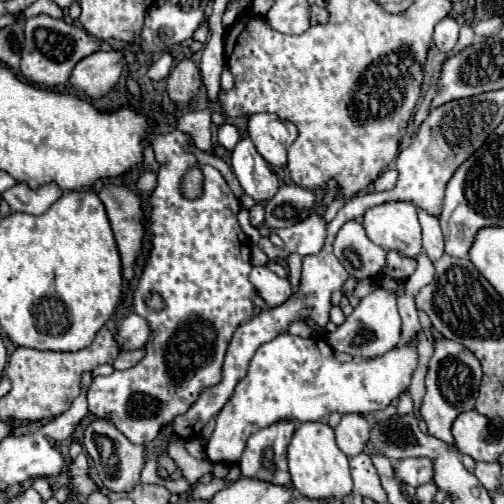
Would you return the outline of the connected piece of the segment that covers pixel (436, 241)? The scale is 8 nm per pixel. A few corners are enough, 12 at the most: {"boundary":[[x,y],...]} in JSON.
{"boundary":[[418,210],[424,252],[438,260],[444,240],[438,218]]}

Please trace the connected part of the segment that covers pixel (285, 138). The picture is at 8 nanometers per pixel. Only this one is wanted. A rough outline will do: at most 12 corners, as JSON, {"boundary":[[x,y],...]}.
{"boundary":[[252,114],[248,134],[270,166],[284,166],[298,128],[276,114]]}

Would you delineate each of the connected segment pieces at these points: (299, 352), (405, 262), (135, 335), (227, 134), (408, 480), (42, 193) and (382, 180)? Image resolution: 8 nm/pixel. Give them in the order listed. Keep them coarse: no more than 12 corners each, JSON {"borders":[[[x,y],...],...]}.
{"borders":[[[322,336],[256,350],[216,416],[214,464],[278,420],[380,412],[410,386],[416,340],[338,362]],[[390,250],[372,280],[404,282],[417,262]],[[130,312],[114,340],[120,350],[138,350],[148,340],[148,324]],[[234,124],[218,128],[218,142],[226,150],[234,150],[238,130]],[[406,458],[394,466],[394,478],[414,488],[432,480],[428,458]],[[56,184],[2,192],[12,212],[44,214],[60,196]],[[386,170],[376,180],[376,190],[394,190],[398,170]]]}

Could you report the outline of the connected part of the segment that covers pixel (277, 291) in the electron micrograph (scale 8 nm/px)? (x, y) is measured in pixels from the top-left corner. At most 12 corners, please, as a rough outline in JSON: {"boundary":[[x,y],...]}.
{"boundary":[[254,266],[250,282],[268,306],[292,294],[290,282],[268,266]]}

